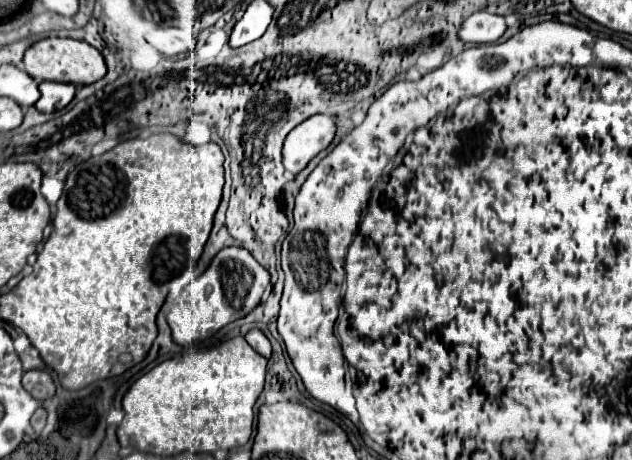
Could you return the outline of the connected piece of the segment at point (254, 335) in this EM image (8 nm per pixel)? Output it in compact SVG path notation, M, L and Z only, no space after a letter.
M251 329L251 331L245 335L245 339L249 341L249 345L251 345L259 355L263 355L263 357L269 357L269 355L271 355L271 343L269 343L269 339L263 335L261 329Z

